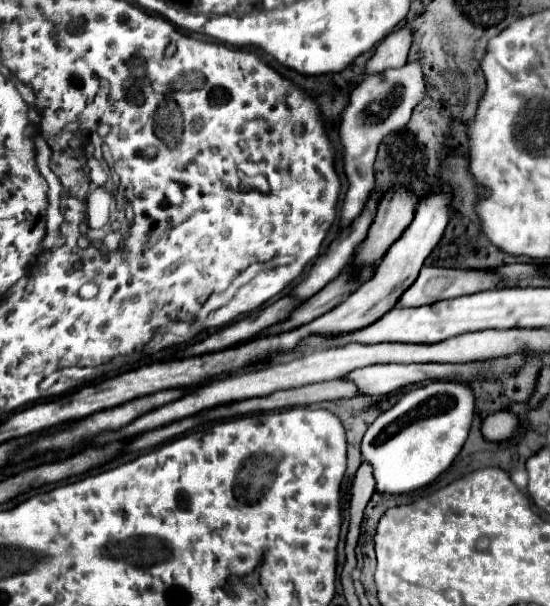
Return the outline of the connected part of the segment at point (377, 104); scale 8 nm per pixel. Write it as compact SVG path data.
M409 61L399 69L385 69L381 73L373 73L365 77L351 93L351 103L343 111L341 119L341 143L345 147L345 173L349 179L349 189L341 209L341 227L347 227L363 209L371 189L375 187L375 155L379 143L395 131L401 131L411 119L413 109L425 97L425 79L423 67L419 61Z

